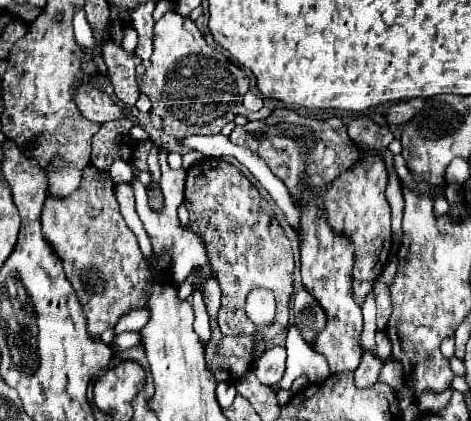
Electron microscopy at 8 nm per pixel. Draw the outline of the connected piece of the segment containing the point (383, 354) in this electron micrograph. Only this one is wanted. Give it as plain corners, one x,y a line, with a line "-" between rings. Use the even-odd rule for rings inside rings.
377,331
377,353
379,353
379,359
381,361
387,361
389,355
391,355
391,343
389,339
385,337
385,331

